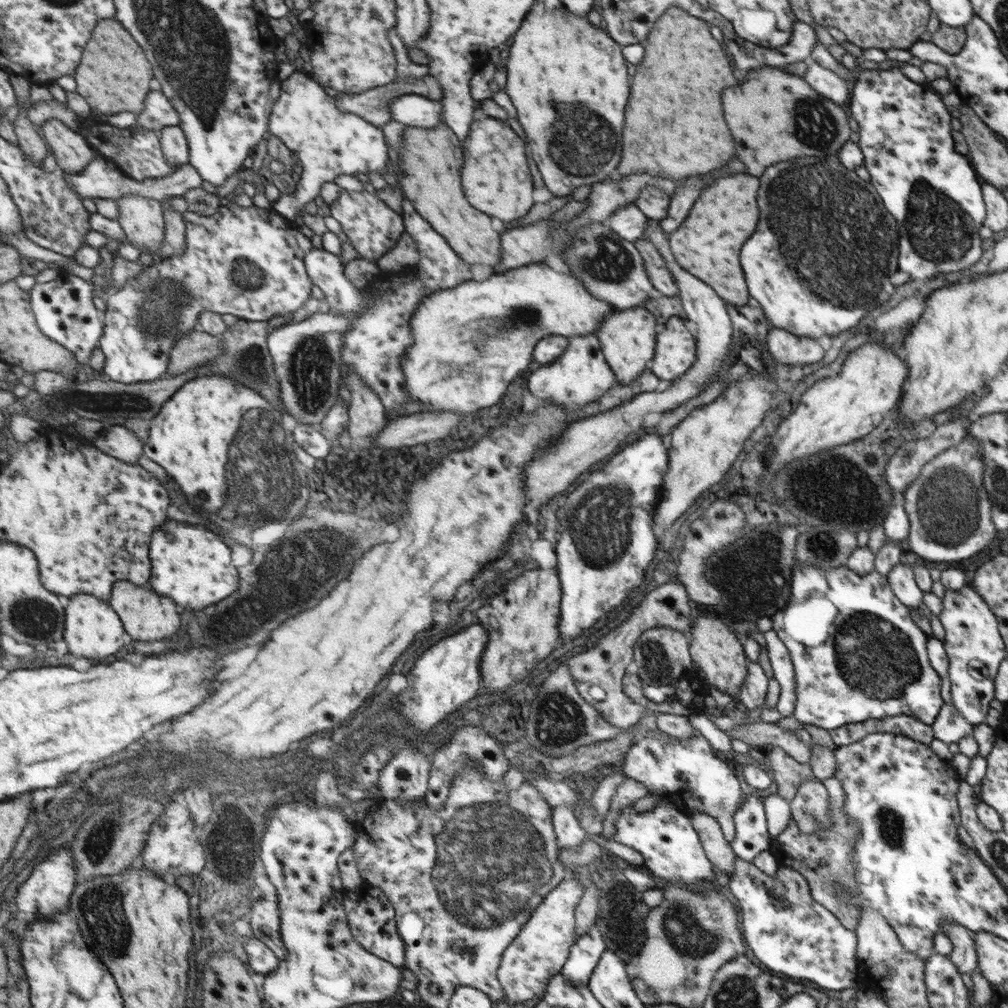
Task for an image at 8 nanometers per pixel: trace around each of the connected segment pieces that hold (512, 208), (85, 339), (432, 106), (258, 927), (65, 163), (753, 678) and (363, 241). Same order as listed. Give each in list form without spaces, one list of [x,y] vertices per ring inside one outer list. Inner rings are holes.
[[[485,117],[472,119],[469,140],[465,144],[465,196],[473,208],[481,208],[487,216],[495,216],[503,222],[521,218],[531,208],[533,182],[525,162],[525,144],[505,122]]]
[[[61,271],[52,281],[36,283],[31,293],[32,309],[45,336],[68,348],[87,369],[87,362],[91,360],[95,348],[100,346],[105,328],[104,314],[93,302],[91,282]]]
[[[403,94],[389,105],[391,120],[407,127],[437,128],[443,122],[441,102],[429,101],[427,97]]]
[[[259,898],[250,910],[250,926],[254,936],[262,940],[283,960],[288,953],[281,934],[281,913],[278,901]]]
[[[58,118],[46,120],[40,130],[63,172],[84,171],[101,156],[80,133]]]
[[[757,661],[748,662],[748,674],[744,685],[740,688],[735,704],[748,709],[764,708],[765,696],[767,696],[768,678]]]
[[[361,187],[357,191],[342,189],[339,200],[329,206],[332,216],[341,224],[342,230],[360,258],[365,258],[376,266],[380,256],[389,251],[395,240],[402,235],[403,217],[387,208],[376,194],[367,193]]]

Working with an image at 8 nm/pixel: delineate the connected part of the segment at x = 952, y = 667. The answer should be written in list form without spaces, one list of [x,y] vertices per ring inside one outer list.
[[[965,583],[957,592],[944,590],[941,612],[936,618],[944,631],[942,640],[948,658],[948,678],[951,703],[960,715],[972,725],[983,722],[987,716],[989,700],[993,698],[993,678],[998,674],[999,660],[1005,658],[1003,641],[997,630],[997,620],[989,605],[977,596],[972,584]]]

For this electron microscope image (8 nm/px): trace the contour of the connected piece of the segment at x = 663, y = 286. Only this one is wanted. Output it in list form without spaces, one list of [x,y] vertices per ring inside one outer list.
[[[646,238],[635,239],[632,242],[644,257],[645,269],[649,279],[653,283],[653,288],[658,290],[663,296],[672,297],[678,294],[671,274],[665,268],[663,258],[657,254],[657,250]]]

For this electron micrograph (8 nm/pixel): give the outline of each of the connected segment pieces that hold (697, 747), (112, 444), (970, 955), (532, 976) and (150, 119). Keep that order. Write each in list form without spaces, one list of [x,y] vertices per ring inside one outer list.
[[[698,735],[665,743],[662,739],[642,736],[627,749],[622,763],[626,778],[641,781],[655,805],[669,803],[687,818],[696,812],[712,816],[719,823],[725,840],[733,840],[732,816],[739,808],[743,794],[729,766],[723,760],[717,760],[705,738]]]
[[[125,422],[111,424],[110,431],[99,439],[91,440],[93,446],[101,449],[104,453],[110,454],[119,460],[128,463],[136,463],[144,454],[144,442]]]
[[[949,921],[944,922],[941,931],[950,938],[952,944],[951,952],[947,955],[948,959],[955,965],[960,975],[971,974],[972,970],[977,968],[976,950],[971,937],[972,932]]]
[[[568,876],[548,894],[531,912],[527,922],[521,926],[517,936],[509,944],[509,952],[505,952],[505,960],[500,960],[501,972],[496,972],[496,976],[501,976],[501,985],[504,989],[504,1002],[507,1004],[520,1004],[532,998],[542,996],[547,990],[547,980],[560,972],[561,967],[567,962],[572,944],[576,942],[576,920],[573,920],[573,912],[576,912],[579,896],[583,892],[583,886],[577,882],[577,877]]]
[[[155,90],[149,94],[149,104],[145,104],[145,110],[138,115],[136,126],[159,134],[163,128],[179,126],[181,122],[178,110],[171,104],[171,100],[162,91]]]

